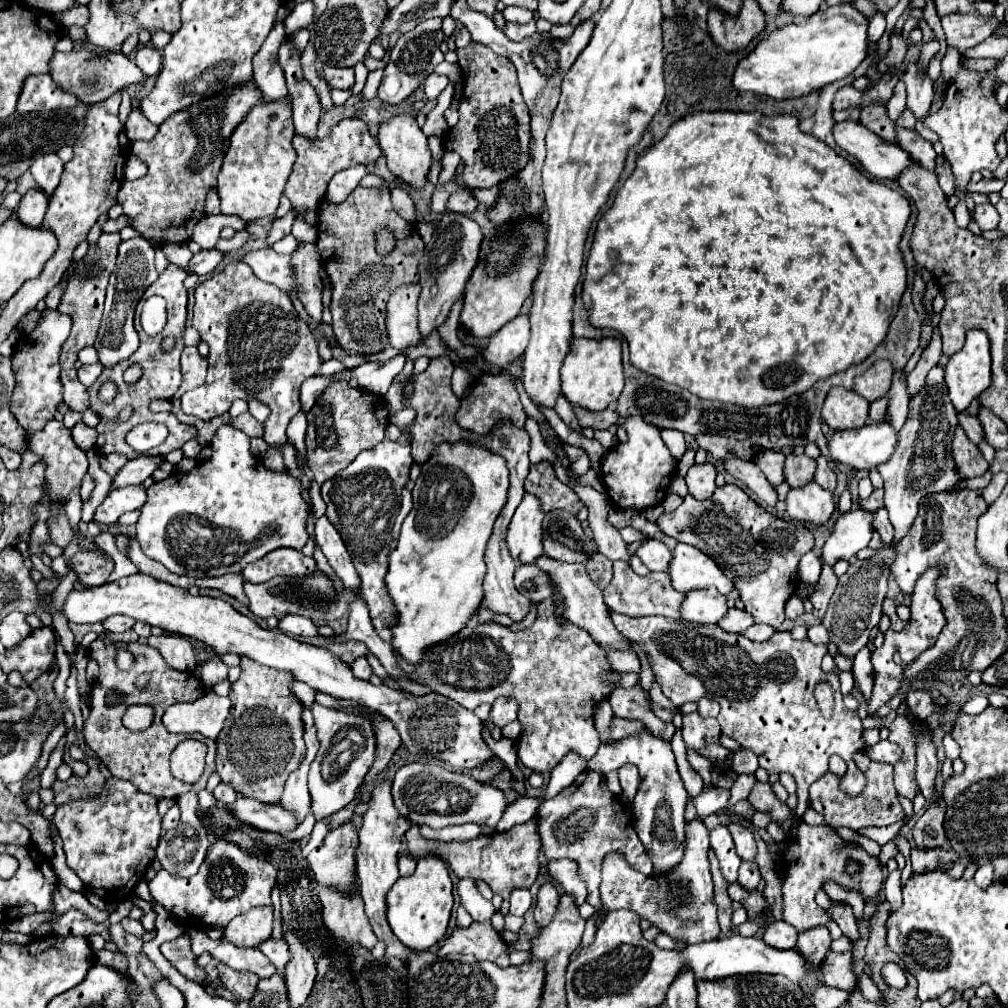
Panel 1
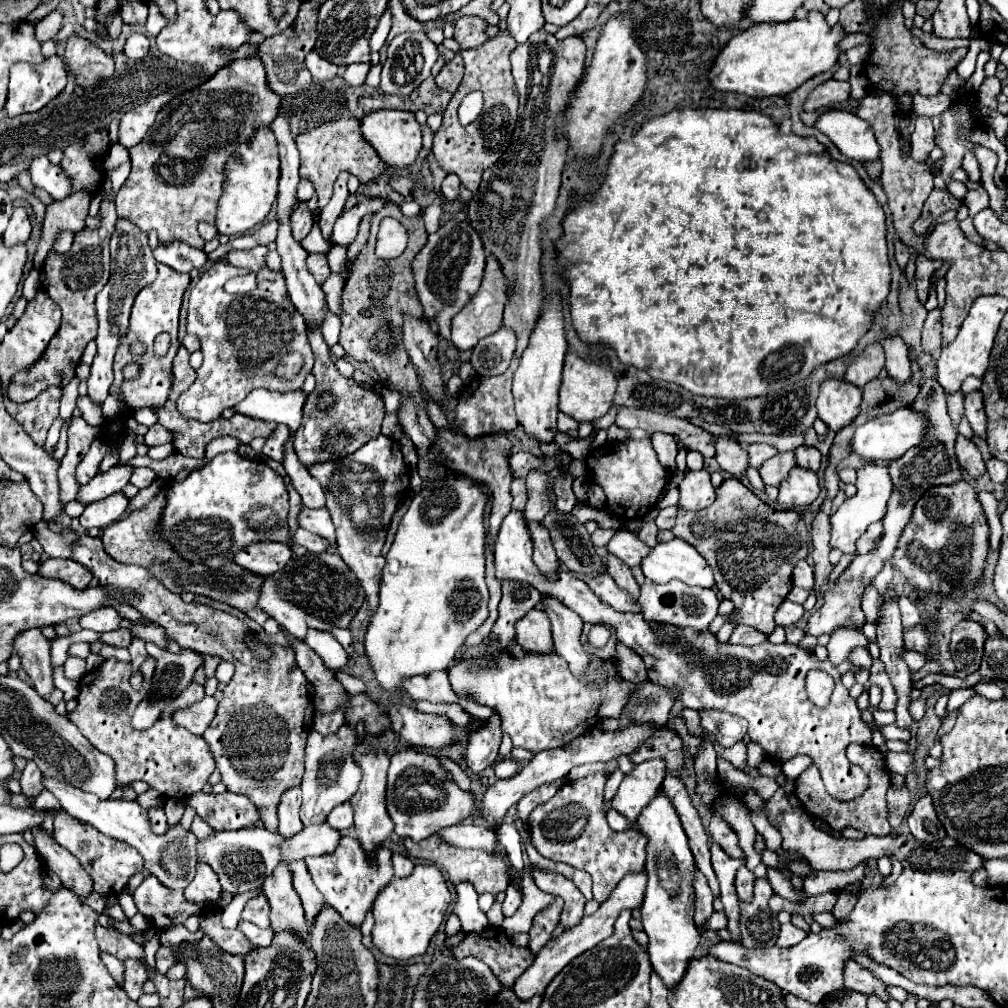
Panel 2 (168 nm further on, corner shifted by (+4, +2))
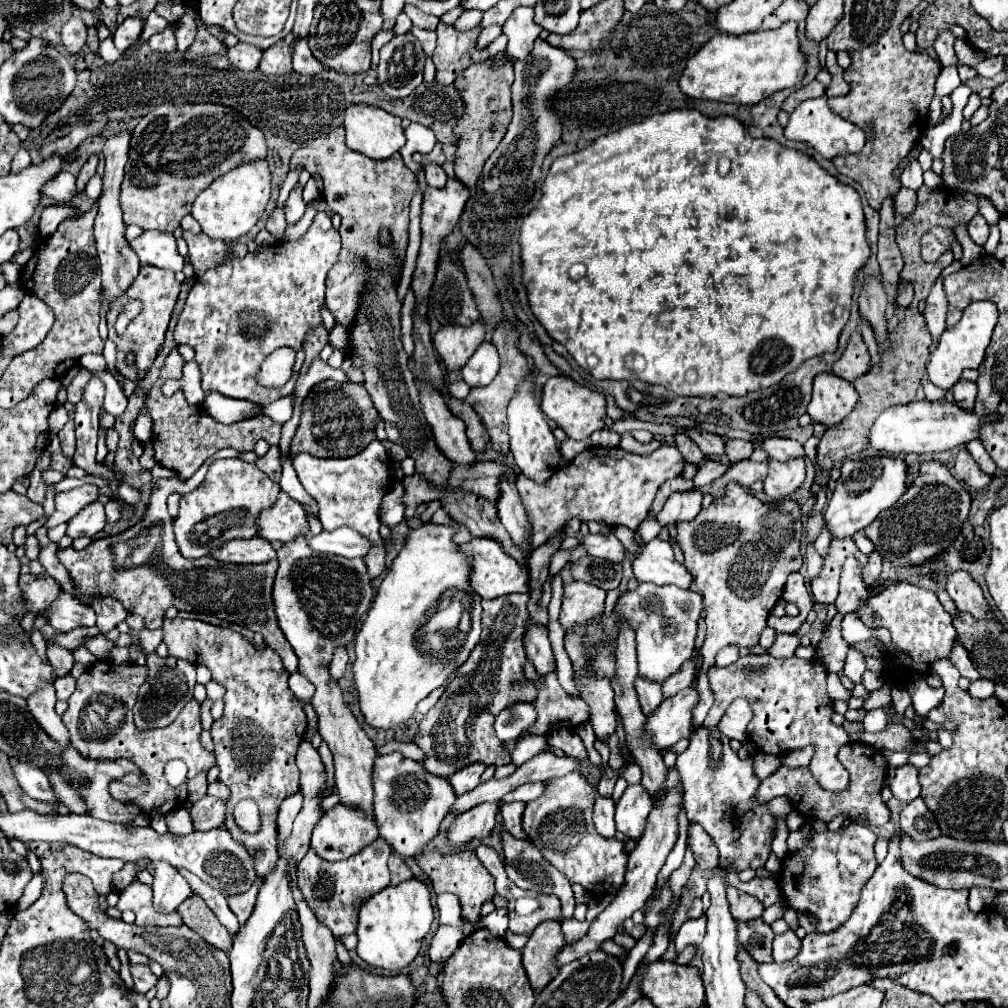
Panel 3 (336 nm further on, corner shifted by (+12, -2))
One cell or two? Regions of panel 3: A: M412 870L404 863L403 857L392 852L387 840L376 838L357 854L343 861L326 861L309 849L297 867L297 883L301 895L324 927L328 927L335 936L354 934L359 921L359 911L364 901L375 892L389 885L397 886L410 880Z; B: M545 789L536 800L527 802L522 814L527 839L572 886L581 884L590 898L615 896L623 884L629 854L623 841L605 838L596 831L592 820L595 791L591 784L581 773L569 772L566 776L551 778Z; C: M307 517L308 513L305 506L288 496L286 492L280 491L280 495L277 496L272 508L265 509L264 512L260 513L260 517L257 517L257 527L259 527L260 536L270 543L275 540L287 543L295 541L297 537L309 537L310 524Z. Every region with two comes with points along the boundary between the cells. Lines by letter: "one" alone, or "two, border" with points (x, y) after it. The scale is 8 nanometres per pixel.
A: two, border (392, 852), (388, 856), (386, 863), (391, 884)
B: one
C: one

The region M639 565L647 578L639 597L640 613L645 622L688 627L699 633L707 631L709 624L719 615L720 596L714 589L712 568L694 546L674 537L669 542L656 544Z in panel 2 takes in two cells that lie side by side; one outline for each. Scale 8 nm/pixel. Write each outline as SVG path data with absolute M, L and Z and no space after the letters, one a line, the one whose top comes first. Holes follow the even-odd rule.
M681 538L656 544L639 565L647 581L655 584L676 579L689 586L715 587L712 568L694 546Z
M672 580L665 584L647 581L641 587L639 597L640 613L645 622L668 624L669 626L688 627L696 632L704 632L719 615L720 596L714 588L689 586L681 580Z

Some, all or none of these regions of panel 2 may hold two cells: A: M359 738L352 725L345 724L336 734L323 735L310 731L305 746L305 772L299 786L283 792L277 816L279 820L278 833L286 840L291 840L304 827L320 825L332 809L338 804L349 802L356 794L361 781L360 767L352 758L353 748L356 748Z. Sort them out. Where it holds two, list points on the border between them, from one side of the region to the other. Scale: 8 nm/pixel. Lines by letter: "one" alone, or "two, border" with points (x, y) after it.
A: two, border (299, 786), (302, 800), (298, 814), (299, 820), (305, 826)

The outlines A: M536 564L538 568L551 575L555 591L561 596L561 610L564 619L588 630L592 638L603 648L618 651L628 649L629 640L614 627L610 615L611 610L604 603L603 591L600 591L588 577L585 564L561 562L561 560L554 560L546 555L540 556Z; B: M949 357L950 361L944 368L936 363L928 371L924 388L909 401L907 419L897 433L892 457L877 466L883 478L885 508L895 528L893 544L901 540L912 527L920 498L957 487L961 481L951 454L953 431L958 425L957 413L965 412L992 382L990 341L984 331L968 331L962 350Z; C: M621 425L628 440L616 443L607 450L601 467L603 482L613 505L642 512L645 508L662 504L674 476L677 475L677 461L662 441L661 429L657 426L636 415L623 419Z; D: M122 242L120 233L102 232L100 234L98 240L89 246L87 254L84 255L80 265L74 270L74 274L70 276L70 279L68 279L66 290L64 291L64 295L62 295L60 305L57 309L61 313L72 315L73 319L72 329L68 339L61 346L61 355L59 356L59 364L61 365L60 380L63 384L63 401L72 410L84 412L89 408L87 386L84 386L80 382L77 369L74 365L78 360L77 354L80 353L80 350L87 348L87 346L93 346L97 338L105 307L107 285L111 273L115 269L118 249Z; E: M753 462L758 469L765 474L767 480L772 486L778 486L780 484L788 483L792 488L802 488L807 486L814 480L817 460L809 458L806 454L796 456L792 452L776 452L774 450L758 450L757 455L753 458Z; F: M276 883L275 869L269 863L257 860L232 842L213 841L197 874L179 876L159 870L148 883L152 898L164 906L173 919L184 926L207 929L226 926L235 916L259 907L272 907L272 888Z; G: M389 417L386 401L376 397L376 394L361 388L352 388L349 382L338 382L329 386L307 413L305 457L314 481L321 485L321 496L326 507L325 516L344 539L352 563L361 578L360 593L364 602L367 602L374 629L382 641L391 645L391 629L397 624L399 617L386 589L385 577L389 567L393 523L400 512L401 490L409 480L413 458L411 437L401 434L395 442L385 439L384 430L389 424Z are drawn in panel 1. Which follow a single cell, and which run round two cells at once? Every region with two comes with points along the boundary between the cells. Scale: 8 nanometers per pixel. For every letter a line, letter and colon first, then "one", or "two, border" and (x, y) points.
A: one
B: two, border (944, 368), (947, 395), (957, 412)
C: one
D: one
E: two, border (787, 454), (783, 470), (786, 482)
F: one
G: two, border (385, 439), (370, 449), (365, 449), (346, 467), (321, 485)

